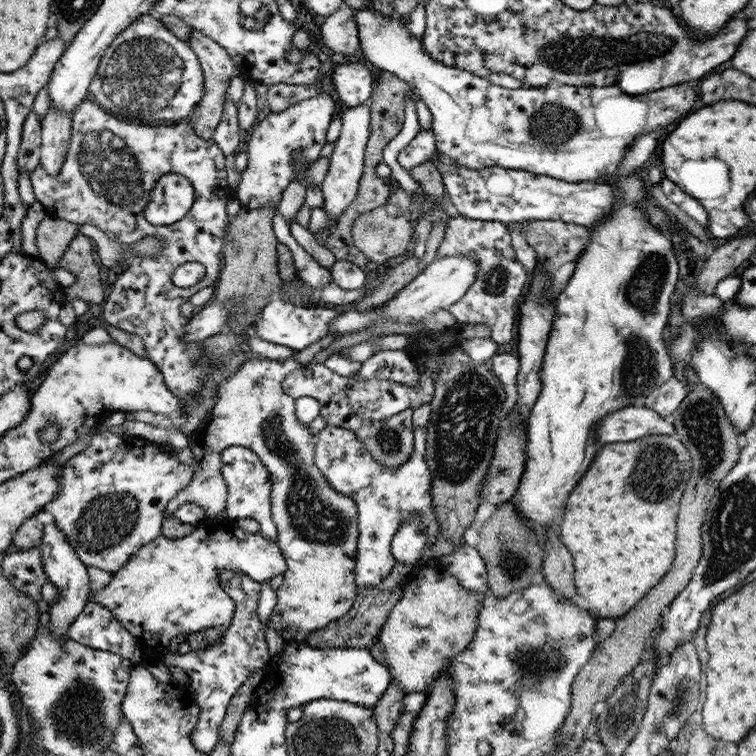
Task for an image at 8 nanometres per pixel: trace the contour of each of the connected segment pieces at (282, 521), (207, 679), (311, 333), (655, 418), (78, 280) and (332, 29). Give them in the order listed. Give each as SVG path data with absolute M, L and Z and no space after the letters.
M254 357L243 364L238 372L232 372L218 392L218 400L212 412L202 423L197 434L189 440L188 451L193 456L191 465L195 470L188 486L168 504L164 520L175 513L184 503L199 504L205 509L208 520L216 518L226 508L227 484L221 473L222 452L230 446L244 446L252 450L269 472L271 482L271 515L277 526L277 545L281 548L287 567L283 572L283 584L277 591L277 603L269 618L274 630L285 642L302 642L312 631L324 628L329 622L344 616L357 595L355 566L357 565L357 504L352 497L336 492L324 478L315 461L317 437L310 433L295 415L295 398L282 389L282 382L290 372L298 369L296 358L273 361Z
M224 569L220 572L220 581L226 595L235 602L235 611L231 623L224 628L222 636L215 645L203 649L180 650L180 653L170 653L164 659L164 664L182 668L190 678L190 687L196 693L197 703L201 705L201 716L194 728L193 742L203 753L209 753L219 742L219 727L224 720L226 707L243 682L248 680L253 672L269 666L273 656L268 652L264 628L258 617L258 600L262 586L243 573Z
M282 292L272 293L268 304L262 308L262 314L254 322L253 332L268 342L280 344L296 352L308 348L326 337L330 333L330 322L334 322L340 314L348 311L350 307L333 307L329 305L298 306L286 302Z
M627 406L611 412L595 427L600 445L630 442L652 434L675 436L674 426L645 406Z
M78 233L68 245L56 267L69 270L75 276L75 283L65 287L65 300L72 302L79 298L87 304L104 301L104 287L100 268L92 256L90 237Z
M346 4L328 17L320 30L324 44L338 54L354 54L360 46L357 24L353 18L356 9Z

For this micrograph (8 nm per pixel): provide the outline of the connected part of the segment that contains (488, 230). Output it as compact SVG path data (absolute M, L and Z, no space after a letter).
M462 215L450 218L437 257L465 253L471 253L477 260L477 273L464 296L452 304L448 312L457 324L484 324L490 328L494 342L500 345L510 343L514 338L516 312L528 292L531 274L516 260L507 224L495 220L474 220Z

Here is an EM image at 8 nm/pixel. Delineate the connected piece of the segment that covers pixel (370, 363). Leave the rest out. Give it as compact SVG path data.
M384 350L361 363L364 379L392 380L418 387L415 358L410 350Z

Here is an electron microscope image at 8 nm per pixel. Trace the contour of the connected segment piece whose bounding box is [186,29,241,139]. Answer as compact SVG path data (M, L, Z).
M191 29L188 43L200 57L201 64L204 67L206 94L201 103L198 104L197 109L193 112L193 115L190 116L190 120L186 122L189 125L193 125L199 137L210 139L213 138L215 128L221 121L222 113L224 113L225 94L227 93L231 78L241 78L241 75L235 66L233 58L217 42L202 34L202 32Z

